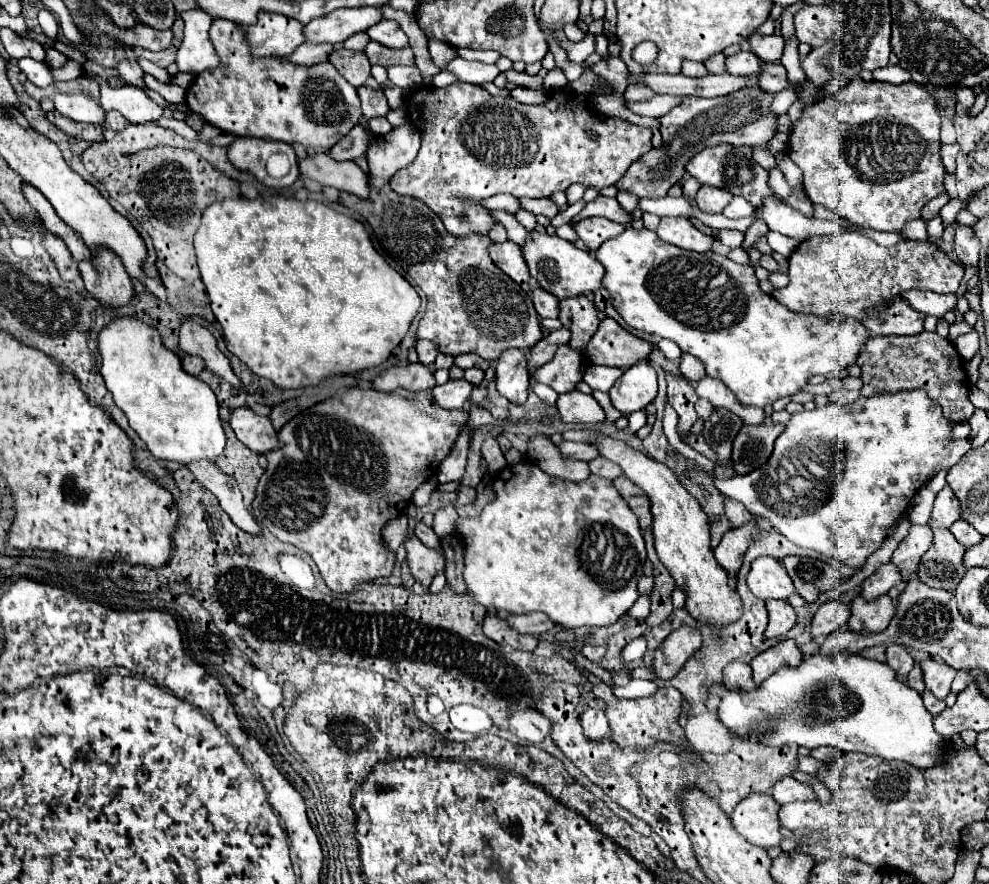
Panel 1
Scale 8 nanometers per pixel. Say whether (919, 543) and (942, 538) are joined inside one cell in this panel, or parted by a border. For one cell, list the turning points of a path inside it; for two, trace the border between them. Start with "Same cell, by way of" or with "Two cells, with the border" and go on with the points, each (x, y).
Two cells, with the border (915, 577), (918, 571), (919, 563), (921, 562), (921, 557), (925, 555), (925, 553), (931, 548), (931, 545), (933, 544), (932, 530)

